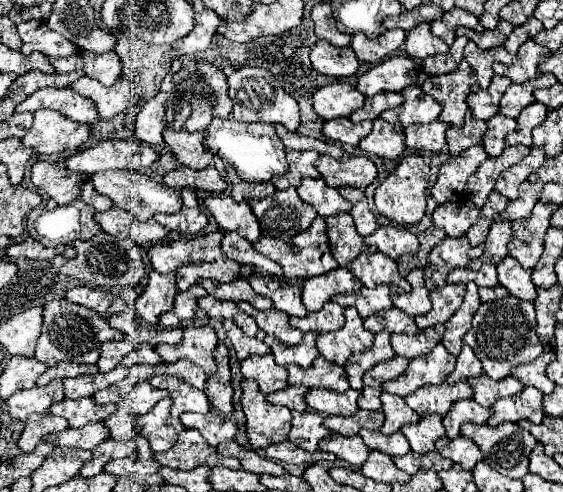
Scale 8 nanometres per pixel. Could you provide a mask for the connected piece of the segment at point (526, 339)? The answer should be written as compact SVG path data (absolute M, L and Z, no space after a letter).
M508 295L504 299L498 299L492 303L482 303L478 307L478 311L472 319L472 327L464 335L464 343L470 345L474 349L474 353L478 353L484 373L498 381L498 379L510 375L512 367L530 363L544 351L534 329L536 329L534 303Z

